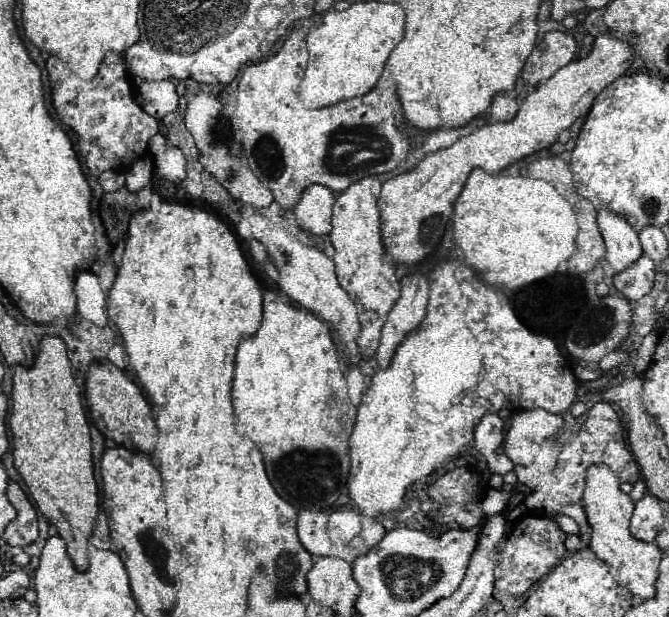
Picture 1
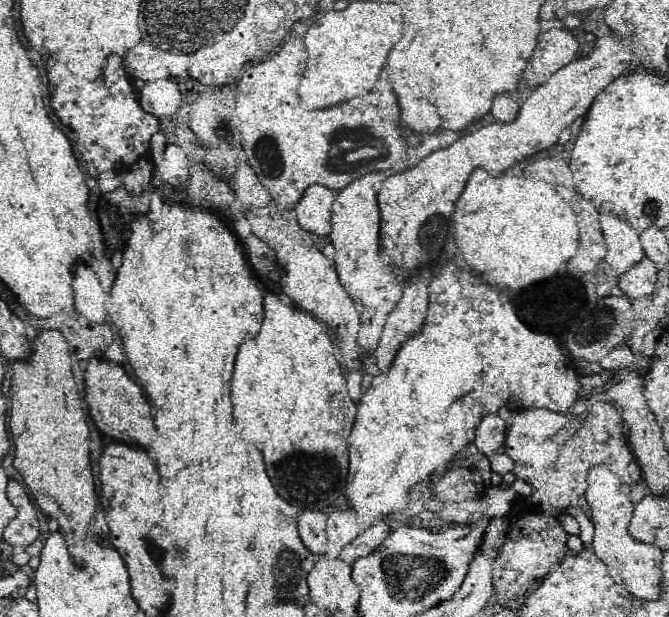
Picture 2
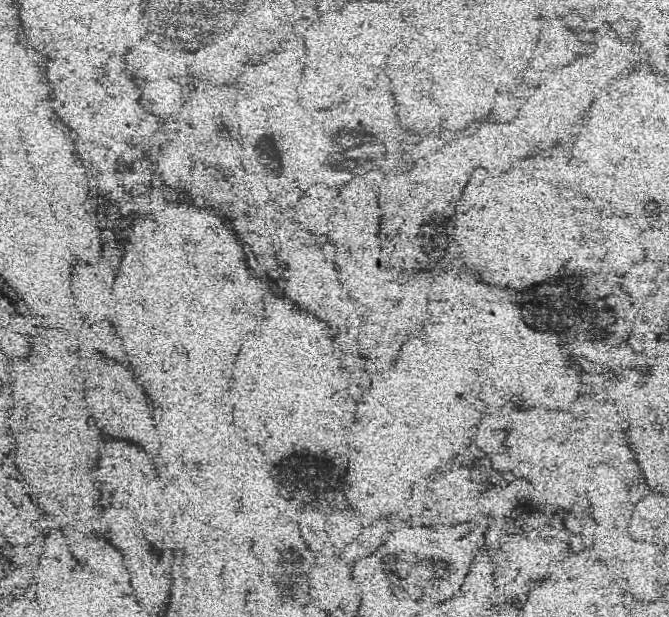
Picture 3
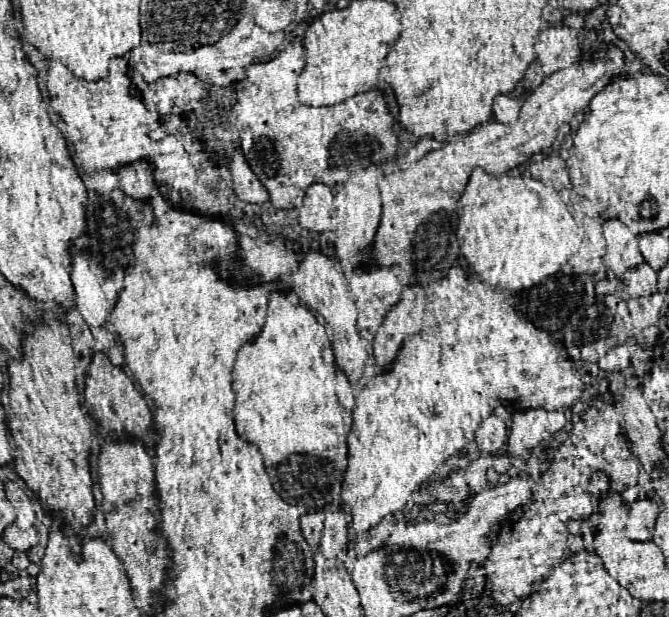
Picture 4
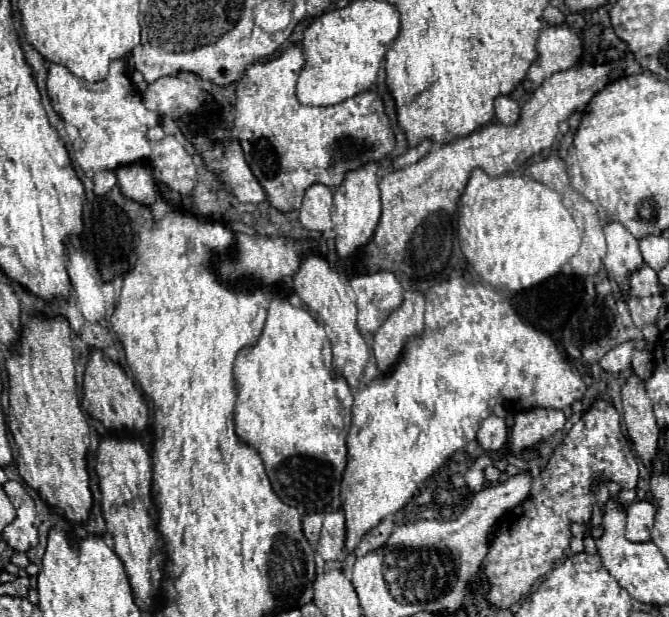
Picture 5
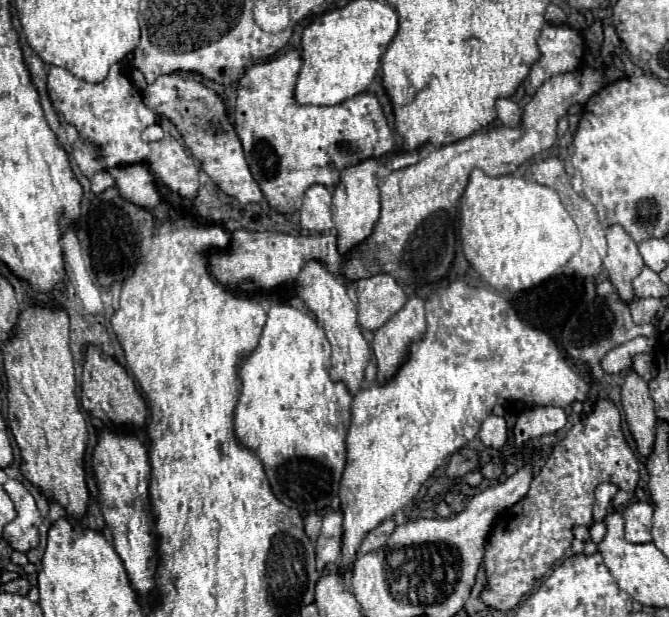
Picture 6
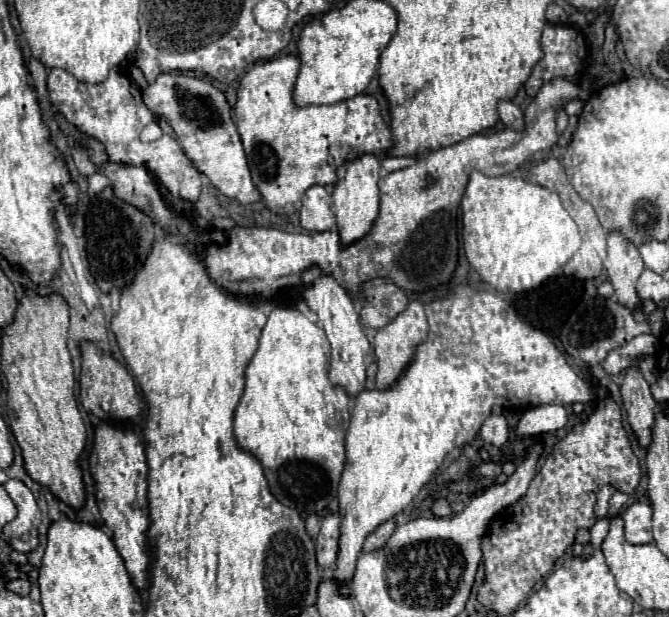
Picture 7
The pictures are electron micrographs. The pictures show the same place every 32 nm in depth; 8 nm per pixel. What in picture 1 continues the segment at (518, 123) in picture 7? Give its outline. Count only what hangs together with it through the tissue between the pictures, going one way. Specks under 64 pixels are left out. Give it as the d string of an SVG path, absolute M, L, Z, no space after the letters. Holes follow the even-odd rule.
M496 94L488 114L496 120L510 120L518 110L518 102L510 94Z

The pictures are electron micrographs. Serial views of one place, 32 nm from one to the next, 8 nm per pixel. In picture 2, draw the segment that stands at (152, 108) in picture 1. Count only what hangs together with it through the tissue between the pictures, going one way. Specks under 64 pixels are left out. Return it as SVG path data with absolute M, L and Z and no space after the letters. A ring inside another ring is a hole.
M158 80L158 82L146 82L140 90L142 94L142 110L156 118L170 116L178 110L180 98L184 98L178 92L178 84L174 80Z

